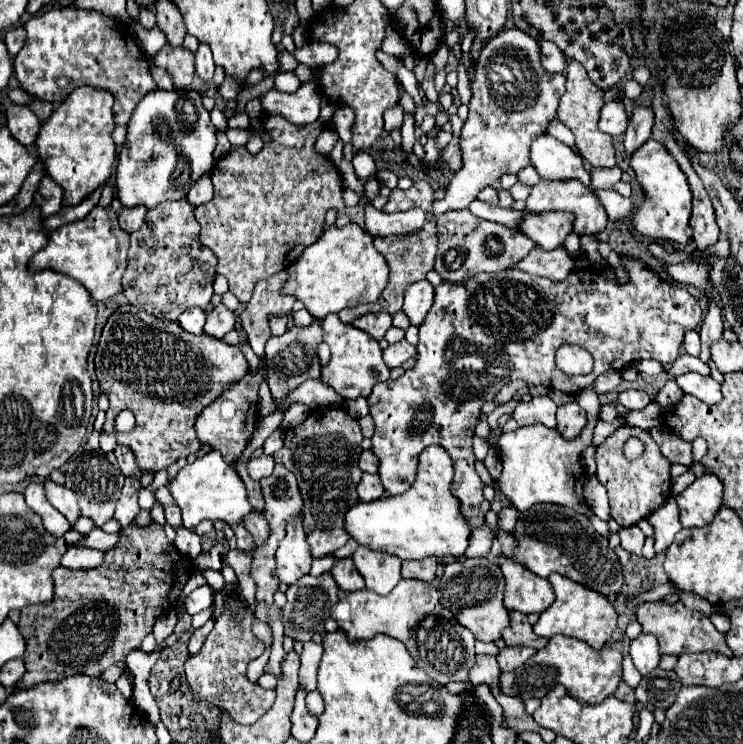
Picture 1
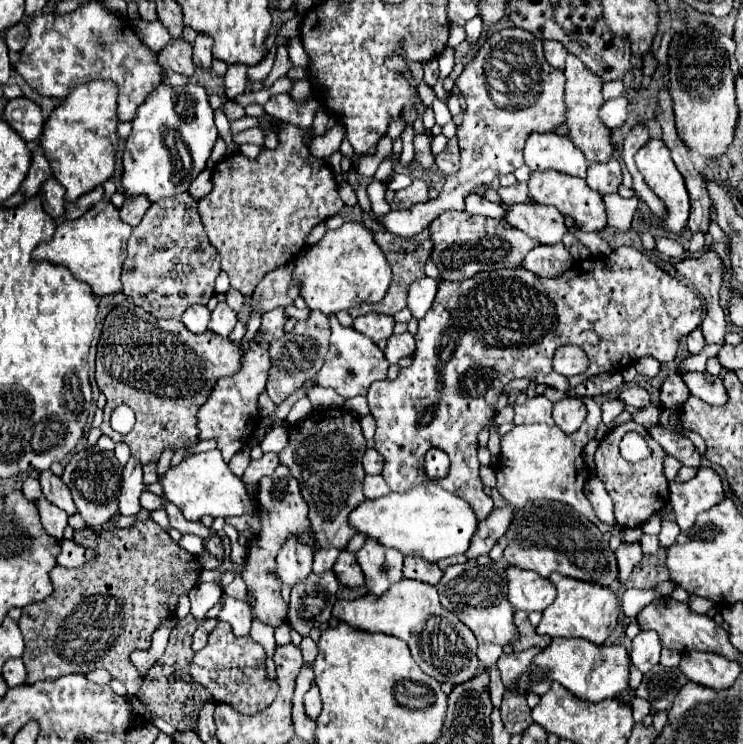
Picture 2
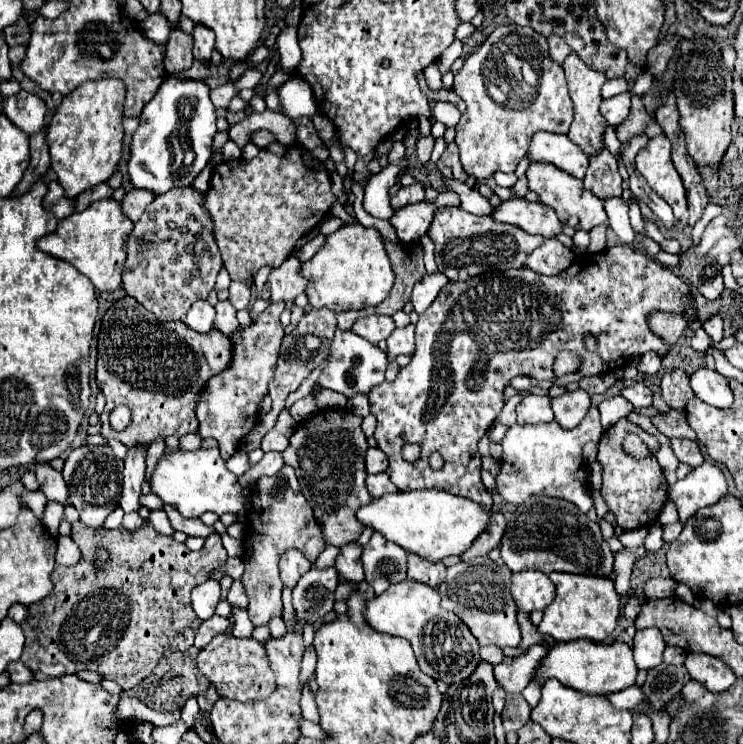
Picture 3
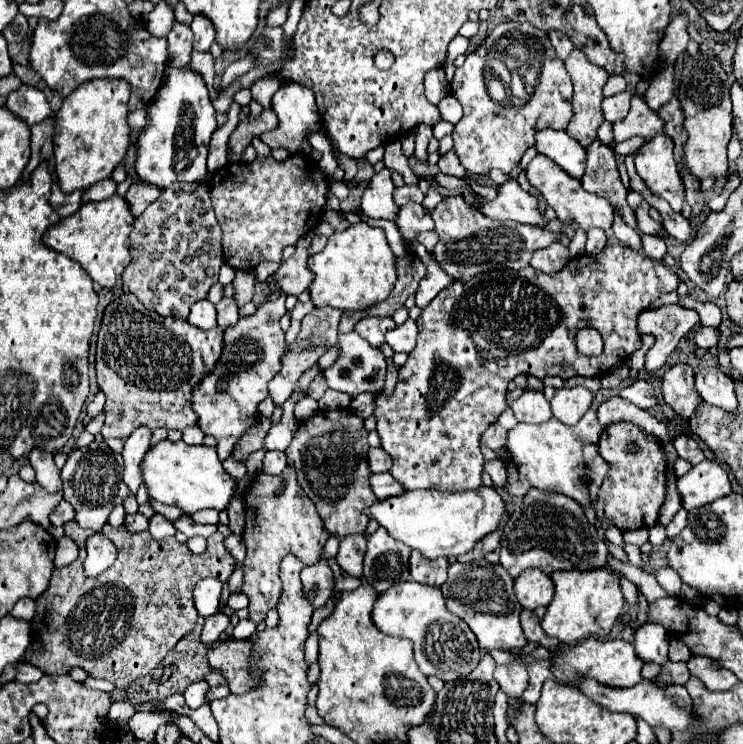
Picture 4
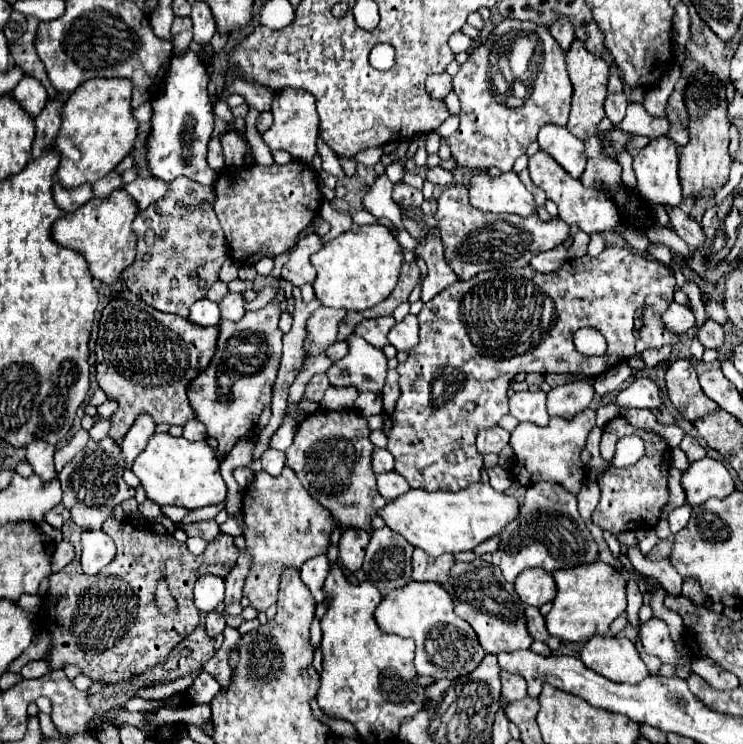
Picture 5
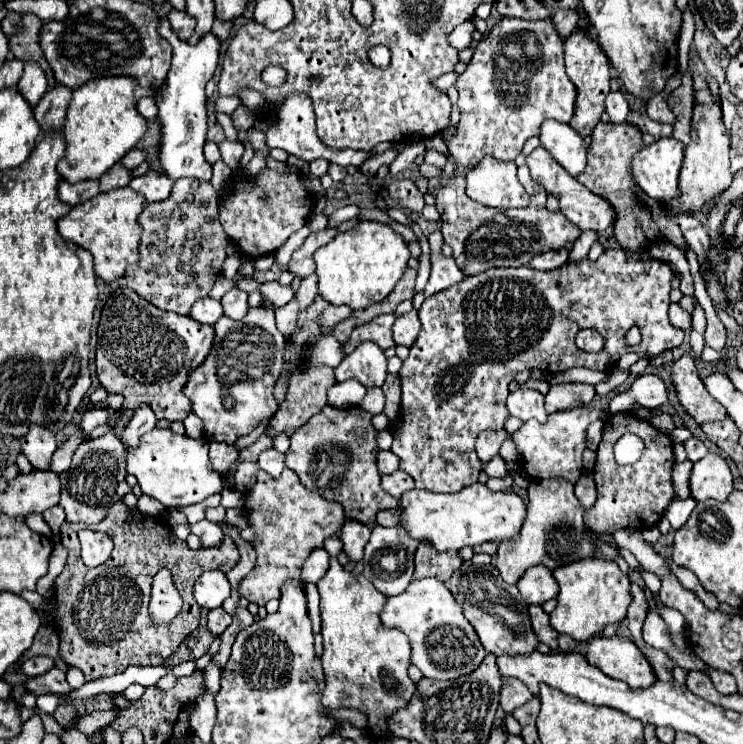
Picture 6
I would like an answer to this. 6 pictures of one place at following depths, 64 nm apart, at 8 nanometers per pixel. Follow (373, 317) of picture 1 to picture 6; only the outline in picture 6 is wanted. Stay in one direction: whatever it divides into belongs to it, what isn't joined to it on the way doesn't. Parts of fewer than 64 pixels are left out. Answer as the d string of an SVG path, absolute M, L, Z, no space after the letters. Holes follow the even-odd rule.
M384 314L380 318L374 318L372 322L364 324L364 326L358 326L352 336L350 336L350 342L344 344L344 350L346 354L350 354L358 344L370 340L374 344L378 344L378 348L382 350L388 350L388 348L394 348L396 342L392 338L392 324L394 324L396 316L394 314Z

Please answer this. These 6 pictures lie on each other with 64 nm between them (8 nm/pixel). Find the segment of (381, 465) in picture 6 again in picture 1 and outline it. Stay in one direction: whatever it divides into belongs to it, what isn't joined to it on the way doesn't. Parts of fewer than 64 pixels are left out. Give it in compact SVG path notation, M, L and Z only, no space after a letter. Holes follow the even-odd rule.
M364 450L362 452L362 456L360 456L360 468L362 468L362 472L368 472L368 474L378 474L378 466L380 466L380 462L378 462L378 458L376 456L372 456L372 452L370 450Z

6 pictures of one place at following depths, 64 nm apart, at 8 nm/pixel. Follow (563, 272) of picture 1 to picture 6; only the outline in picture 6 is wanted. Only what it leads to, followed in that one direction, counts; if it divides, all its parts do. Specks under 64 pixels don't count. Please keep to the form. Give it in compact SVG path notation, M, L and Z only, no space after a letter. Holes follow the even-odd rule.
M558 248L558 250L550 250L544 254L538 254L530 260L530 268L536 270L556 270L562 264L568 262L568 250L566 248Z

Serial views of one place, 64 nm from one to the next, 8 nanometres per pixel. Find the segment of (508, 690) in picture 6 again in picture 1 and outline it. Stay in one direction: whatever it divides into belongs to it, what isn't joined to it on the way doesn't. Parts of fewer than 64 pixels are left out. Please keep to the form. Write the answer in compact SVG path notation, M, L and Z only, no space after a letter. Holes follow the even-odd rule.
M504 648L500 650L498 656L498 664L502 672L514 672L516 668L520 668L536 650L534 648Z

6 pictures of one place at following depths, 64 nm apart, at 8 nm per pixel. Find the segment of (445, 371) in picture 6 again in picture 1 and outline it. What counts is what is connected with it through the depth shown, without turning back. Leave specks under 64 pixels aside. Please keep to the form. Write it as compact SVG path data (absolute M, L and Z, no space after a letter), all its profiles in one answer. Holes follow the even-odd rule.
M628 254L622 256L622 266L628 274L628 282L626 284L618 284L616 280L616 268L614 266L608 266L604 272L602 270L596 270L596 268L576 268L566 280L560 280L560 282L554 282L554 280L548 280L548 278L538 278L538 276L528 276L528 272L520 272L518 268L508 268L508 270L500 270L500 272L480 272L464 282L442 282L438 288L436 288L436 296L434 296L434 304L426 316L426 320L420 324L420 340L418 340L418 358L416 358L416 364L414 368L406 370L398 380L384 380L384 382L378 382L372 390L372 394L368 396L368 404L370 404L370 416L374 418L374 424L376 424L376 432L372 436L372 452L380 458L380 478L382 478L382 484L386 488L388 494L402 494L406 492L414 480L416 480L416 472L418 472L418 458L420 458L420 452L430 446L430 444L438 444L442 446L450 458L454 460L454 480L450 484L450 492L460 500L460 504L464 504L464 514L468 516L468 520L472 520L472 528L478 528L482 522L484 522L484 516L486 512L490 510L490 502L484 498L482 494L482 480L474 468L474 450L472 450L472 438L474 438L474 428L476 424L480 422L482 418L482 406L486 402L492 402L494 396L498 394L498 390L510 382L510 380L524 380L528 384L542 384L546 388L552 388L552 390L560 390L560 392L568 392L568 394L576 394L580 392L582 388L586 388L588 384L592 384L596 380L596 376L600 376L602 372L614 368L614 370L624 370L626 364L632 364L636 360L642 360L642 358L654 358L662 364L672 364L678 354L680 354L680 344L684 340L684 334L688 330L694 330L698 328L700 324L700 318L702 318L702 310L700 310L700 304L698 304L698 298L692 296L686 288L680 288L678 284L668 284L660 278L658 272L654 272L652 268L648 268L646 264L642 264L638 258L632 258ZM562 344L578 344L582 348L586 348L592 358L594 358L594 370L586 376L566 376L564 372L560 372L554 364L554 354L558 350L558 346Z

